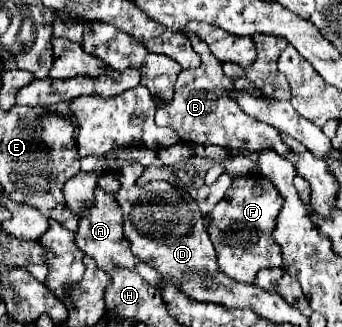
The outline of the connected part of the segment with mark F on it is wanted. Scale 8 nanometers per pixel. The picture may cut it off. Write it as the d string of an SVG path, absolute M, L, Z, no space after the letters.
M252 172L232 178L232 186L228 188L226 196L210 214L212 220L208 228L210 240L216 248L218 264L226 276L238 282L252 284L260 268L282 266L280 248L272 238L272 230L280 208L282 196L266 176Z

